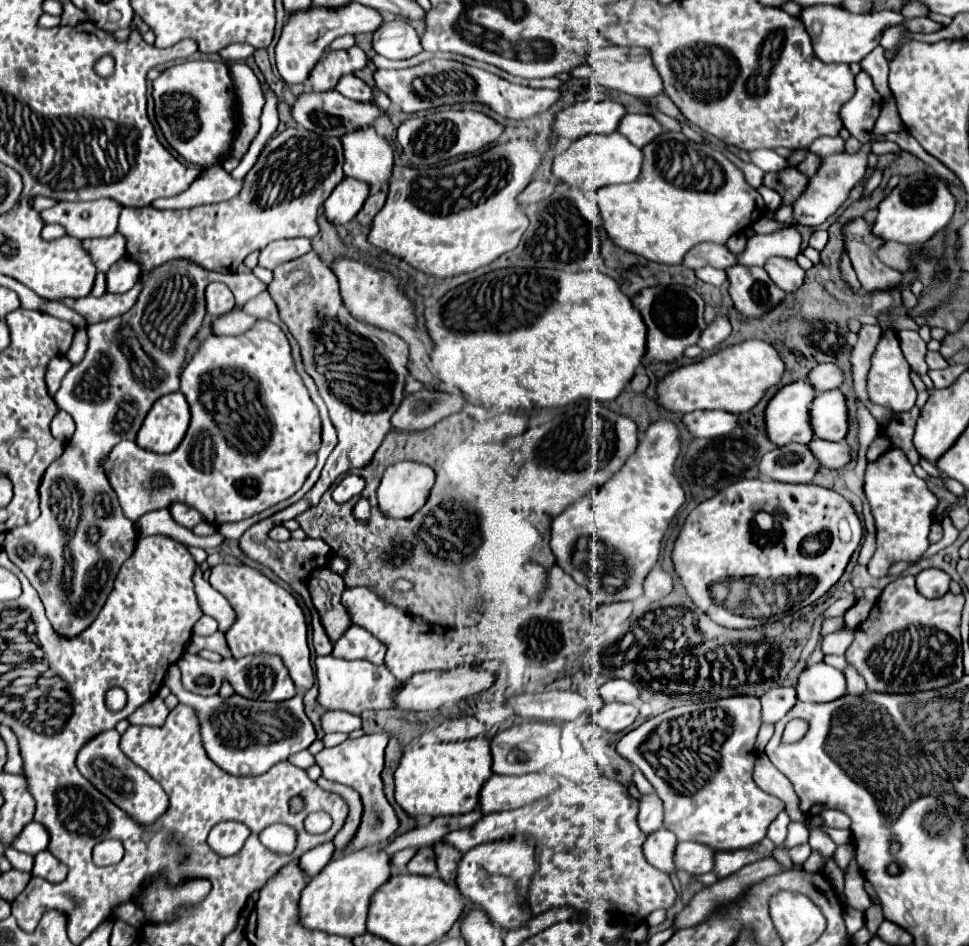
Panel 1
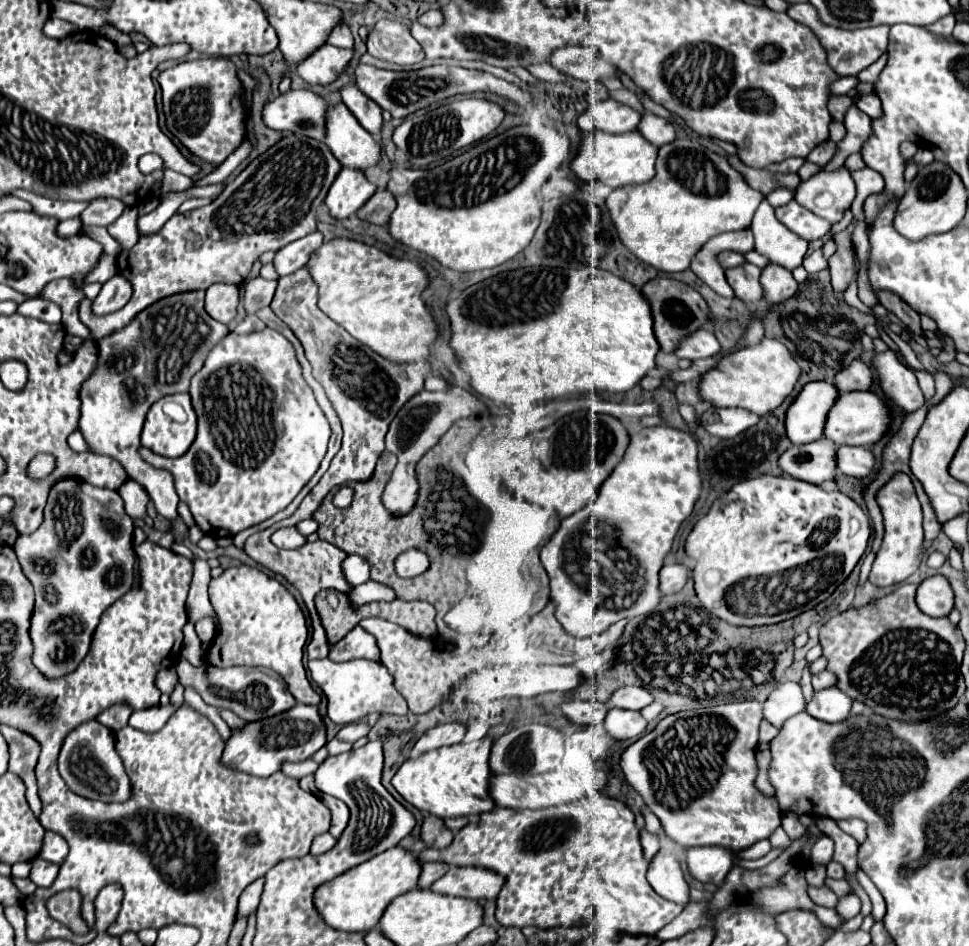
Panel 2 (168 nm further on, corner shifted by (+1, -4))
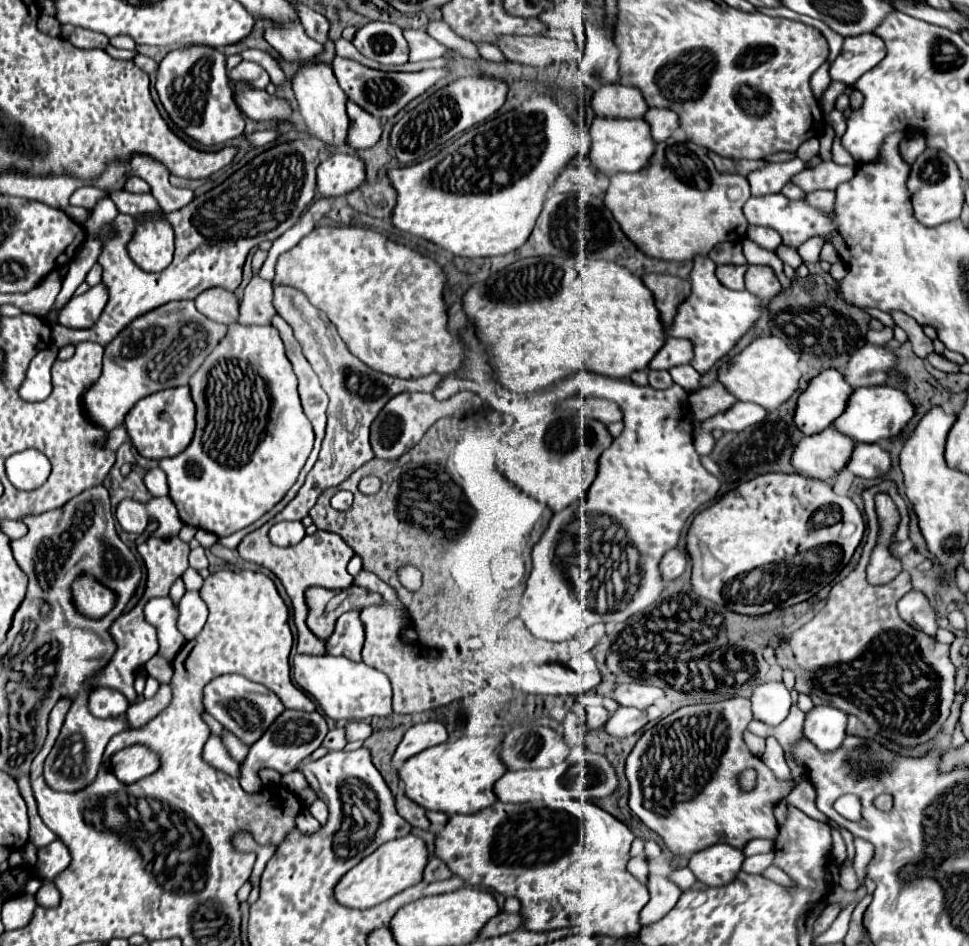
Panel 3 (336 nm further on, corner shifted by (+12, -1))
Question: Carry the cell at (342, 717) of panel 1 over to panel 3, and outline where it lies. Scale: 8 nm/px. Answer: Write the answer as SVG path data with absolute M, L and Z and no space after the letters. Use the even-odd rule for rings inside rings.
M350 721L346 725L346 739L348 741L364 741L372 733L372 727L364 721Z

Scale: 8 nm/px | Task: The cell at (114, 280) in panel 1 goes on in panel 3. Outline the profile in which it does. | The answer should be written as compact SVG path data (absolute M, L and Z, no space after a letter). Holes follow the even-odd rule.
M98 283L84 295L72 297L68 305L60 311L58 323L66 327L80 327L80 329L92 327L92 323L96 323L100 313L104 311L108 299L110 299L108 287L104 283Z

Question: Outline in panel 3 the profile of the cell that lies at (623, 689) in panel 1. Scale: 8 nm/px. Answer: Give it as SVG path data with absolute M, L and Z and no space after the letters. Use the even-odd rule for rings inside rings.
M618 685L612 693L612 699L618 705L628 705L628 707L638 707L638 709L646 709L648 705L652 705L658 697L662 697L664 693L658 687L650 687L650 685Z

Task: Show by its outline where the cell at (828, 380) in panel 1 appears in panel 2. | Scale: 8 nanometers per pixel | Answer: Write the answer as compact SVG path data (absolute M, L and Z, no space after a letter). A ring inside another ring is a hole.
M857 358L847 366L847 370L841 370L833 384L839 388L839 392L851 392L851 390L869 390L873 384L873 370L867 362Z

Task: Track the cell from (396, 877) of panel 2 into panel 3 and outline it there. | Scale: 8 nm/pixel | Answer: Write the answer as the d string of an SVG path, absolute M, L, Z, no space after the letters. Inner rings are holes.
M406 835L380 845L374 853L364 857L354 869L350 869L334 887L334 899L350 909L370 909L396 893L422 881L422 871L428 861L426 845L420 837Z

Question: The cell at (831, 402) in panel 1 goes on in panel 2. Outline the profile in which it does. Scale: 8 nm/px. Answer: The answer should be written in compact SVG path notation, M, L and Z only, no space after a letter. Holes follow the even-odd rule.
M845 392L837 398L833 404L827 424L825 424L825 438L831 438L835 444L843 446L873 446L879 442L887 430L891 428L893 422L893 412L887 400L875 392Z

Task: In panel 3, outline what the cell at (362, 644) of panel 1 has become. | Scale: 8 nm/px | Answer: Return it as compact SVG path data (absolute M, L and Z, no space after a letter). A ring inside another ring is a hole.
M358 611L344 613L336 621L336 629L326 641L328 655L344 655L352 661L362 661L362 647L364 647L364 627L358 619Z

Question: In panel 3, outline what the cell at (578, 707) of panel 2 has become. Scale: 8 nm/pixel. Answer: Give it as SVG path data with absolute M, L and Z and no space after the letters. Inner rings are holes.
M586 707L586 715L588 715L588 727L596 729L596 727L604 727L610 713L604 707Z

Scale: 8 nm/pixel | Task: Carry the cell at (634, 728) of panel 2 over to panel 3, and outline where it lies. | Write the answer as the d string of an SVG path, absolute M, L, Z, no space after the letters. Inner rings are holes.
M618 707L610 715L604 729L606 729L606 733L610 733L614 737L630 737L630 735L638 733L646 723L648 723L648 717L644 711L640 711L636 707Z

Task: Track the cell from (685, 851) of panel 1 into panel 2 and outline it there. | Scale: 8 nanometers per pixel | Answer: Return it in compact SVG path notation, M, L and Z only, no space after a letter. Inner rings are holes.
M705 846L705 848L689 848L687 850L687 866L693 878L703 884L721 886L725 876L733 868L735 854L723 846Z

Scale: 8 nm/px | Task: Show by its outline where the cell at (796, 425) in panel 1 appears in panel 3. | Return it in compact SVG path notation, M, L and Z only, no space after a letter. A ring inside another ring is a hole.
M822 371L816 375L804 393L800 393L794 413L794 425L804 435L820 433L844 411L852 389L838 371Z

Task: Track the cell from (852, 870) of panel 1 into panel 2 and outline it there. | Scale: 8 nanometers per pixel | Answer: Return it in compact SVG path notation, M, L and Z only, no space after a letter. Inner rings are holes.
M813 818L813 820L815 820L815 826L835 842L835 860L839 864L843 864L847 876L855 874L855 870L857 870L857 850L859 850L857 840L853 836L845 834L837 826L837 822L831 820L831 818Z

